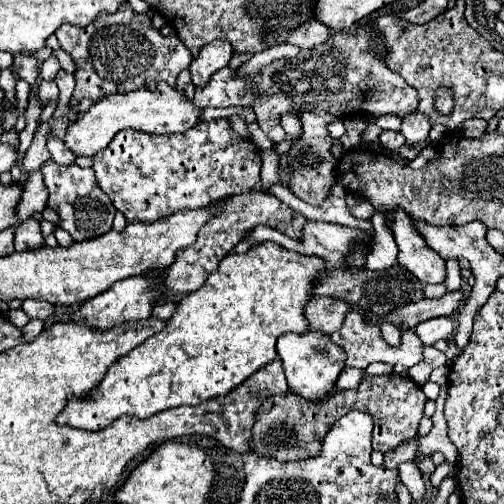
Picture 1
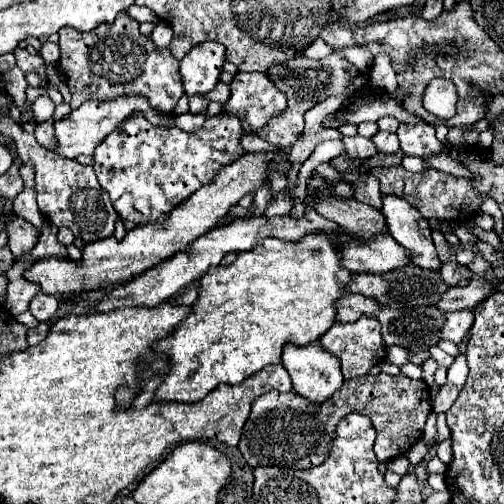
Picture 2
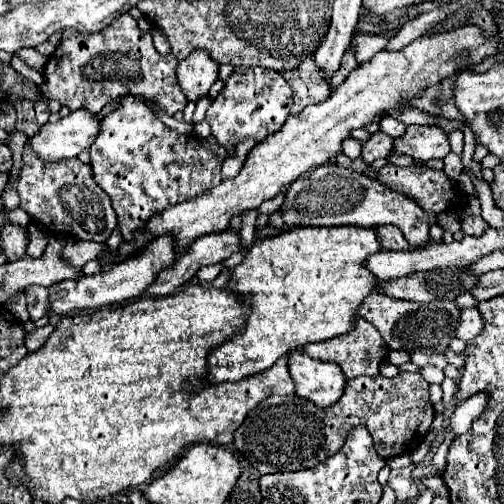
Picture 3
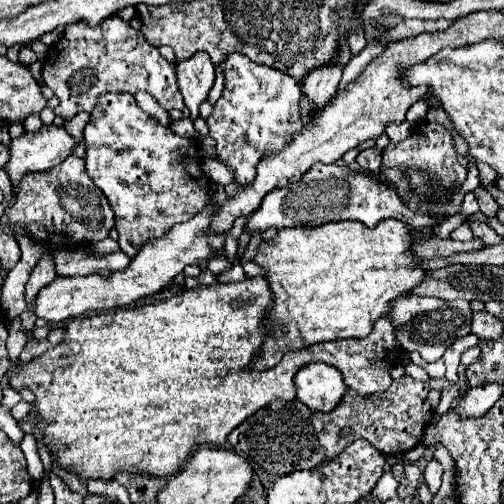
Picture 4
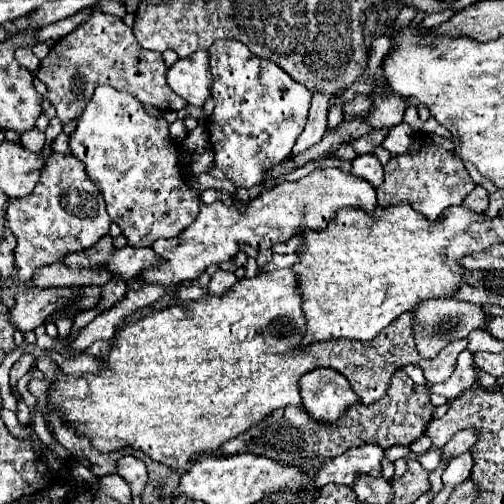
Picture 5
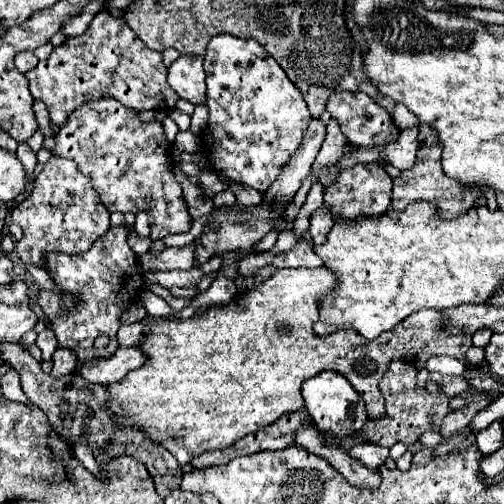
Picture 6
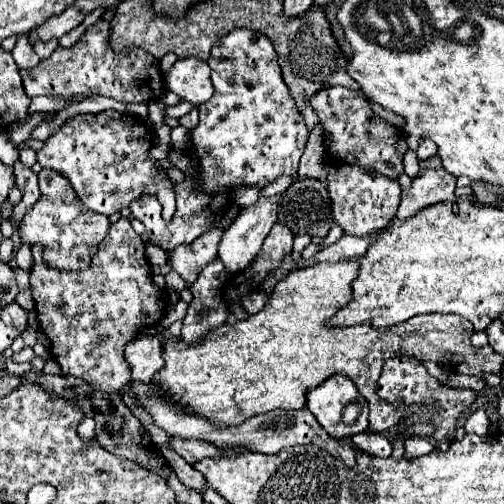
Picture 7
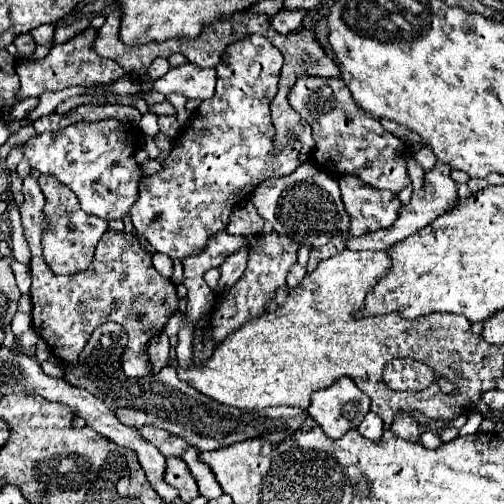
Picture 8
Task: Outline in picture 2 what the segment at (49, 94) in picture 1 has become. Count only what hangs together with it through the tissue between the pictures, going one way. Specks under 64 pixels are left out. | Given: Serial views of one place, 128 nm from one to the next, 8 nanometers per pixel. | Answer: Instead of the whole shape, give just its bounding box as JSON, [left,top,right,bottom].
[32,94,54,122]

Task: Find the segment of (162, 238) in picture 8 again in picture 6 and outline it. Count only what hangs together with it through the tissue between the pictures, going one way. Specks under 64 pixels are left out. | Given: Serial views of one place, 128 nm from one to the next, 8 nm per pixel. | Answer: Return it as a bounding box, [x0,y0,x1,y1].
[134,34,310,236]

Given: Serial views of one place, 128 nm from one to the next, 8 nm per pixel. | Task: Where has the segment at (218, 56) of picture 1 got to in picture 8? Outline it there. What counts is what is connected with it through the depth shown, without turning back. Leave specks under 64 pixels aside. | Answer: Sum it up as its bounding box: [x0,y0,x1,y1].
[154,64,216,100]

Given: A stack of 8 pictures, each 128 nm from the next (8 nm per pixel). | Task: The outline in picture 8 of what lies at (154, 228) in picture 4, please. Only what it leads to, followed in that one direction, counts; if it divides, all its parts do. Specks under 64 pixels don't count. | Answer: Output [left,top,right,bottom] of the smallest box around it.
[24,118,144,220]

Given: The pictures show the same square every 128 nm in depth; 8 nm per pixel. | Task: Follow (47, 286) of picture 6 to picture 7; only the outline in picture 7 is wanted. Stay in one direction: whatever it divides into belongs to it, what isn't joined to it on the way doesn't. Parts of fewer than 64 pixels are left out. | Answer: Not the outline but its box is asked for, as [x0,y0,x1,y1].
[16,246,32,270]

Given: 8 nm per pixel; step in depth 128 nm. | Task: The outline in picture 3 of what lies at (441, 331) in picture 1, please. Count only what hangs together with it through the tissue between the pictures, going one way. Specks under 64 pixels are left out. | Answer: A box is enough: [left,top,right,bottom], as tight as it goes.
[456,308,484,342]

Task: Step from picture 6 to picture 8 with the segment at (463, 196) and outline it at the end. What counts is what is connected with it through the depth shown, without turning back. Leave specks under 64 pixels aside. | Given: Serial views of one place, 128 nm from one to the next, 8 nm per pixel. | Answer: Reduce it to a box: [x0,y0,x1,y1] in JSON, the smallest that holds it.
[346,162,458,250]

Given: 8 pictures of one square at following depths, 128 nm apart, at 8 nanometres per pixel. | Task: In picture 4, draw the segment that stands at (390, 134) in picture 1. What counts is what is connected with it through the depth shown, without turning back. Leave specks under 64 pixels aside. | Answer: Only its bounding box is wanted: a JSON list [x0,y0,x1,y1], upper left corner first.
[356,148,382,172]

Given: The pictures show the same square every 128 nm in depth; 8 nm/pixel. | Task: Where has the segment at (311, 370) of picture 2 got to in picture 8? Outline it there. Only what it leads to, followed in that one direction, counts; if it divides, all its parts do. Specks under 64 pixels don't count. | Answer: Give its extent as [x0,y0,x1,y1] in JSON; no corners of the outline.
[308,376,370,438]

